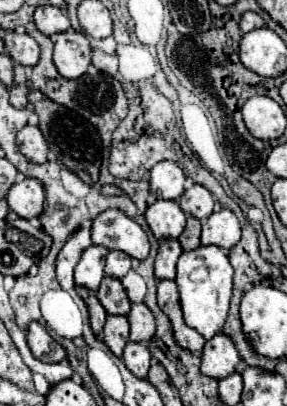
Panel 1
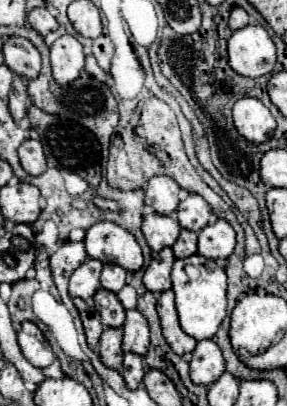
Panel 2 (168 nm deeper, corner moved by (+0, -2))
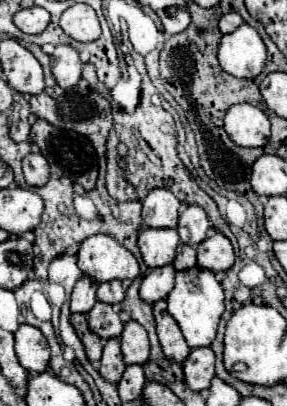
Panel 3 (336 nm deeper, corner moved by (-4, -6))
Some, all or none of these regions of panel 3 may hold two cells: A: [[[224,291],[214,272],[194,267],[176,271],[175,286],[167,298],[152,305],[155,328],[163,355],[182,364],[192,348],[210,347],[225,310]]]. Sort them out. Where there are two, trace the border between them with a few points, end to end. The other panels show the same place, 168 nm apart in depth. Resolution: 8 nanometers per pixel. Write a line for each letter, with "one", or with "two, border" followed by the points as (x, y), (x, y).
A: two, border (165, 299), (167, 312), (175, 321), (185, 343), (190, 349)

